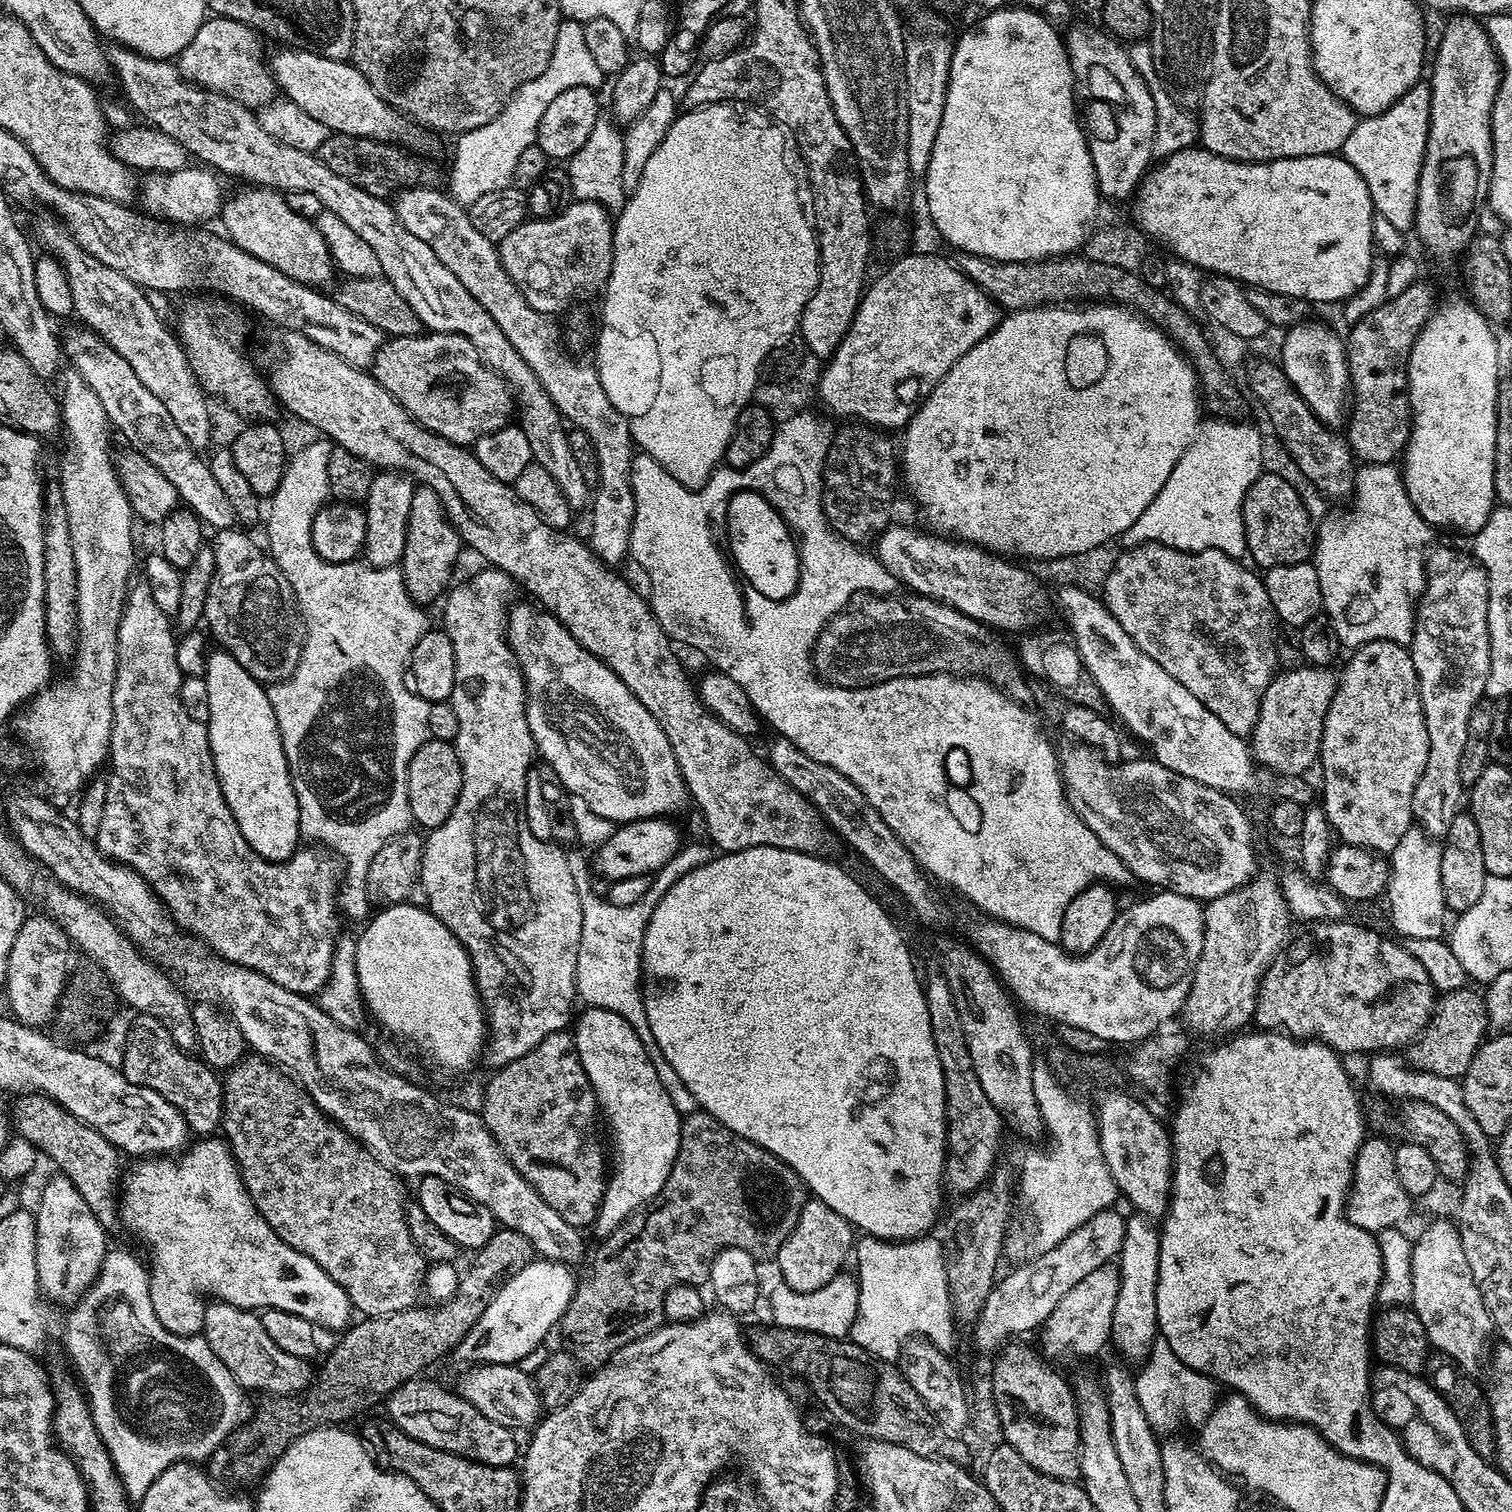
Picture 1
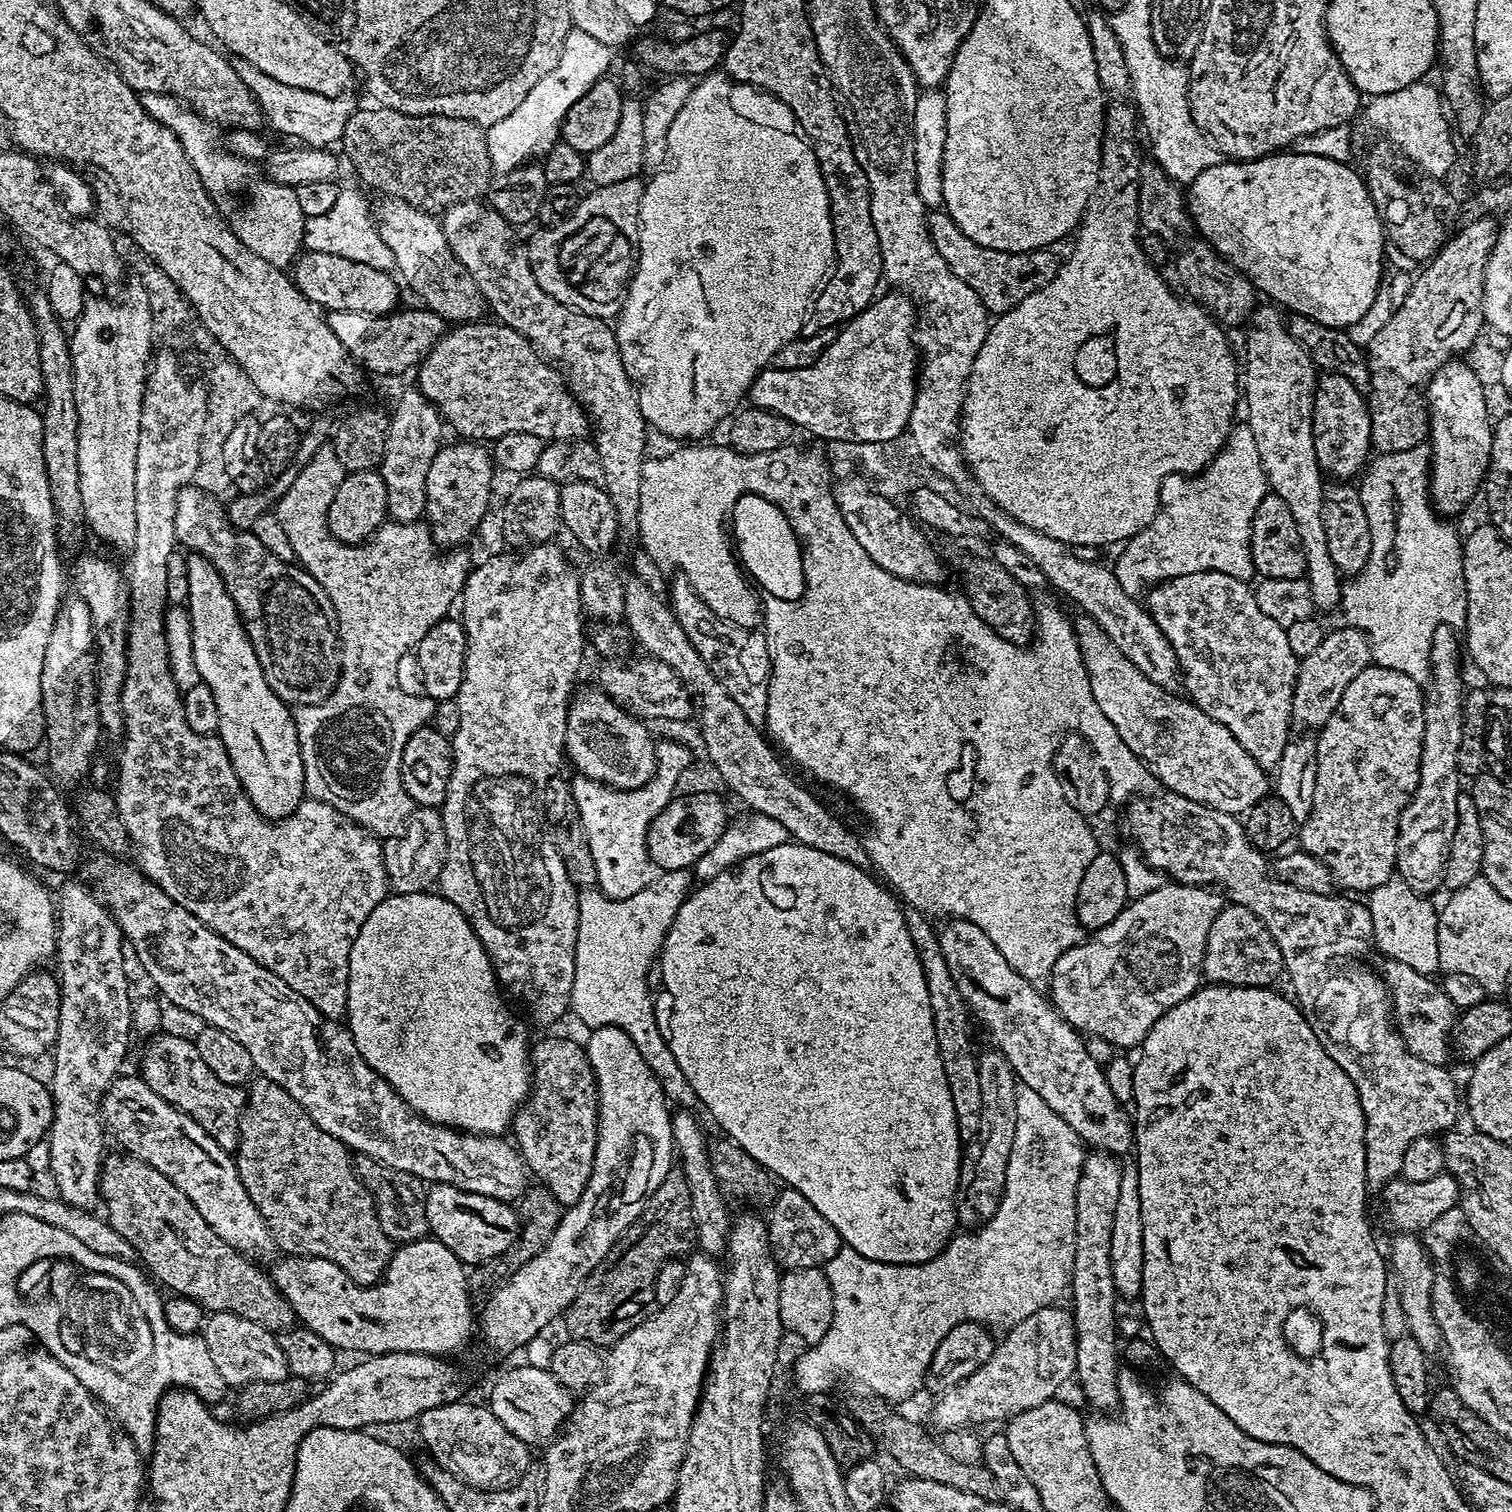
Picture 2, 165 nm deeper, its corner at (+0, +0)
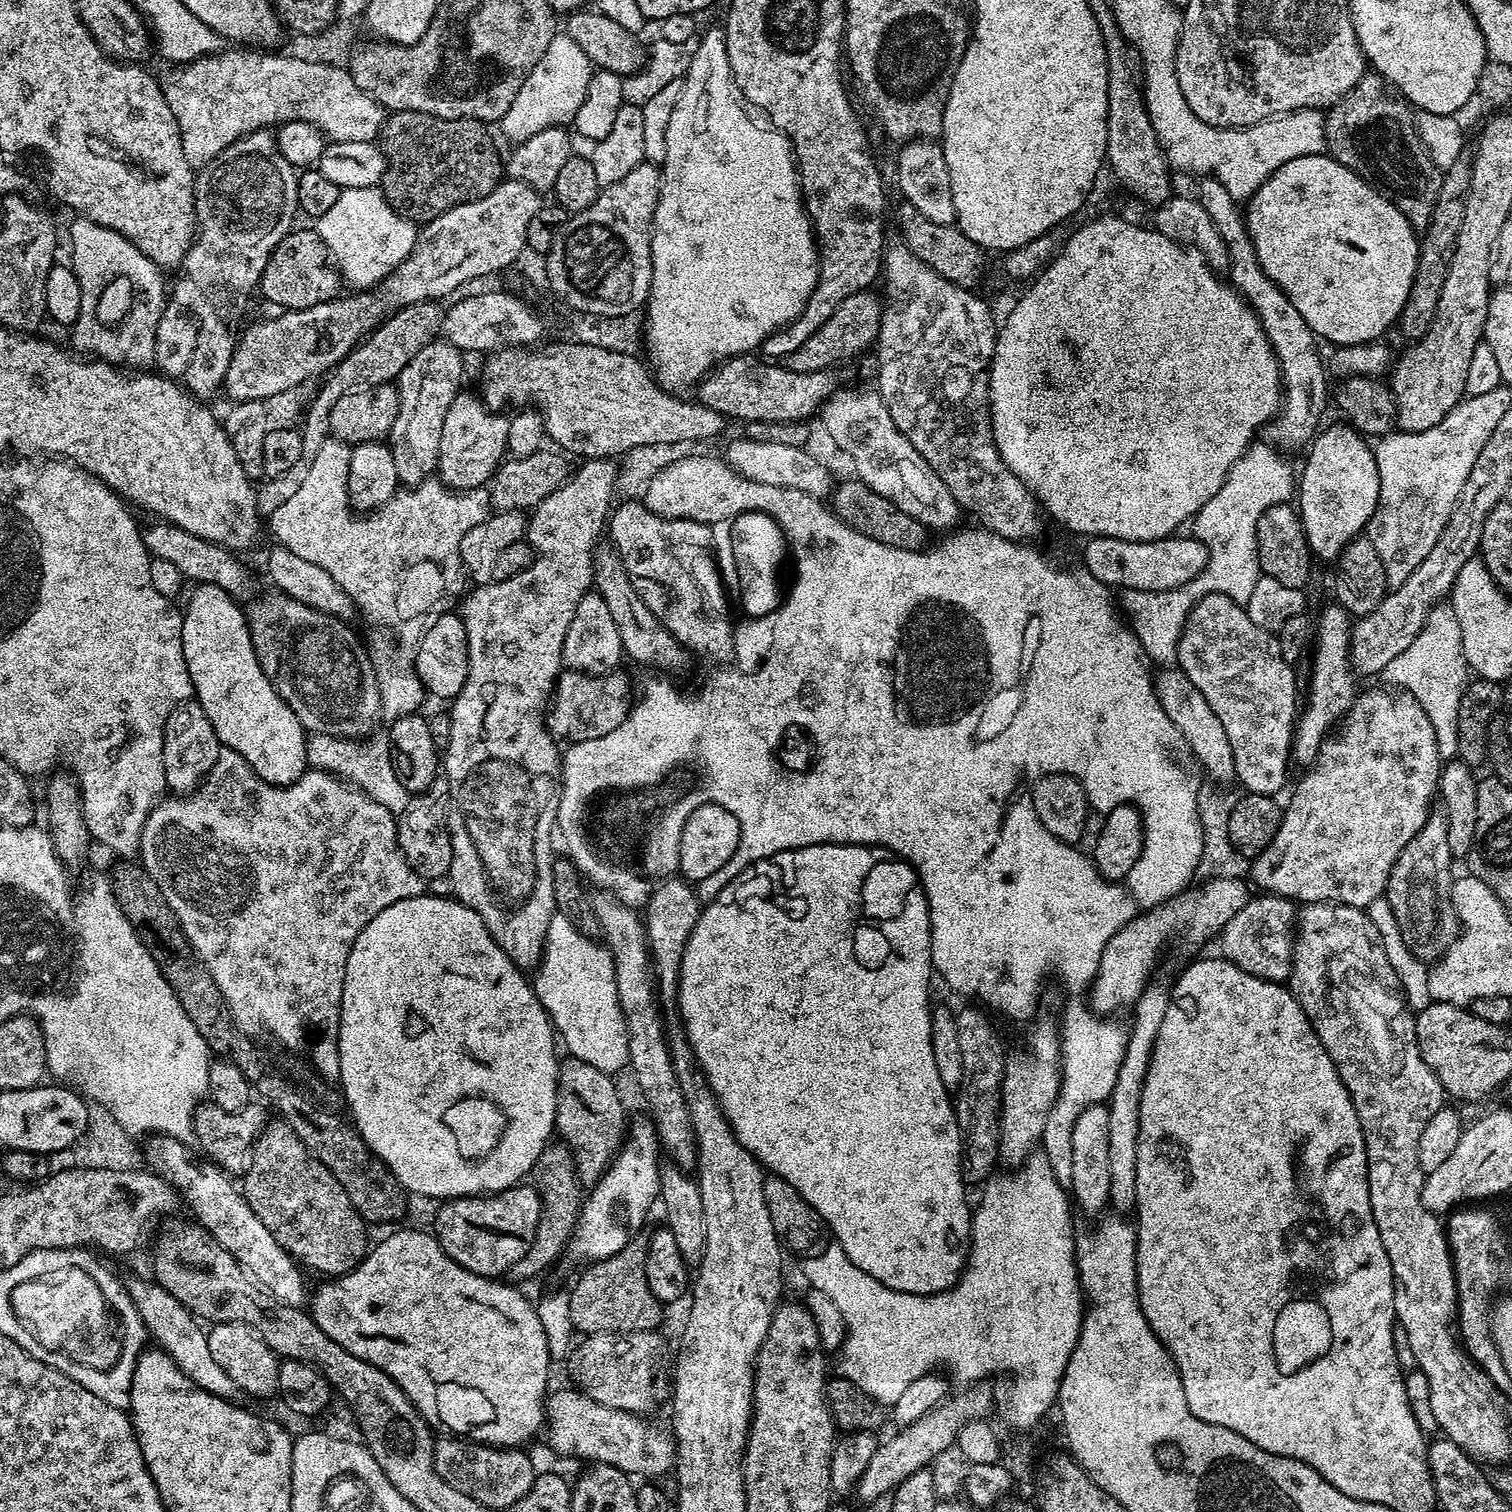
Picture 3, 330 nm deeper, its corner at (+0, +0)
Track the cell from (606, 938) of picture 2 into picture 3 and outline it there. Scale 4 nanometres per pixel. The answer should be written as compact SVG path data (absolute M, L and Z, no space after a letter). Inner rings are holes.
M556 914L550 922L548 937L545 939L544 953L540 959L538 967L535 969L536 980L534 976L534 987L536 989L536 997L540 1000L540 1004L548 1012L548 1018L552 1021L552 1027L555 1035L558 1037L559 1043L568 1051L567 1055L574 1060L581 1060L586 1062L586 1066L594 1066L594 1070L602 1070L609 1074L617 1074L616 1072L625 1071L628 1062L628 1035L626 1034L626 1026L624 1025L624 1015L620 1009L618 1002L618 986L616 985L616 968L612 964L612 954L608 951L603 943L591 940L588 936L583 936L564 914Z

